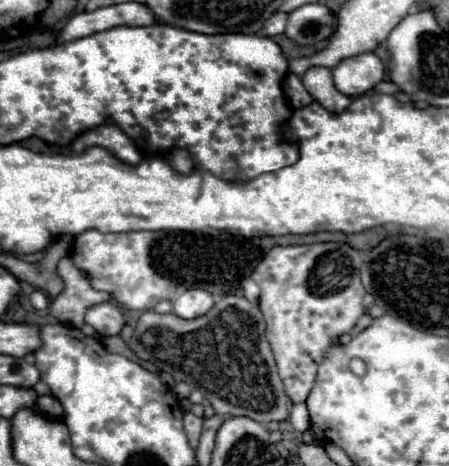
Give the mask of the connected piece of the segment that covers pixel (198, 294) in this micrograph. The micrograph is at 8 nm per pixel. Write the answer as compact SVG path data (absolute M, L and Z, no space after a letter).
M186 290L176 302L174 302L174 314L180 318L198 318L206 314L214 306L214 298L206 290Z

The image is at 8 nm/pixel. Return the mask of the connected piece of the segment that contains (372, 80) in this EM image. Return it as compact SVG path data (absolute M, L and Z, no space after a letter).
M358 54L354 58L342 60L336 68L332 68L334 86L338 92L356 98L374 88L380 80L384 80L384 62L372 54Z

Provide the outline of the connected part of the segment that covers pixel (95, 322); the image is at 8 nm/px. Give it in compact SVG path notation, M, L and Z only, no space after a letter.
M102 302L86 312L86 324L90 324L100 336L120 336L126 320L114 302Z

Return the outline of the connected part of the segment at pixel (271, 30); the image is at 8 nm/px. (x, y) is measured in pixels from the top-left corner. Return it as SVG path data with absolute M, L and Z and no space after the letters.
M278 12L278 14L272 14L272 16L264 22L260 34L262 34L262 36L276 36L276 34L282 34L282 32L284 32L284 26L286 26L286 14Z

